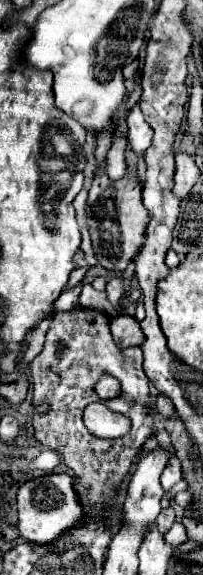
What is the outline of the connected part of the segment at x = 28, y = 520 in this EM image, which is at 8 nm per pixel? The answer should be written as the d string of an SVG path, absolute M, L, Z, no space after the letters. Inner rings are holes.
M48 474L48 476L38 476L28 482L24 482L18 488L16 496L18 504L18 530L20 536L26 540L32 540L36 544L50 544L56 540L64 530L76 526L84 516L82 506L78 504L78 498L72 490L72 478L68 474Z

